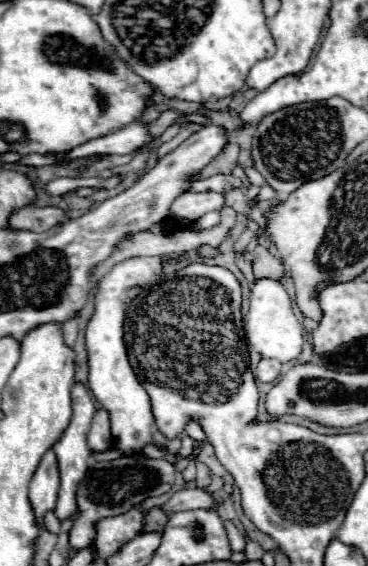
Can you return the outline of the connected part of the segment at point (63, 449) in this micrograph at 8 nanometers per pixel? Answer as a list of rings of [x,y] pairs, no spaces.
[[[75,384],[71,390],[71,398],[73,398],[73,416],[69,426],[65,428],[65,432],[61,434],[61,438],[55,442],[53,450],[57,452],[57,460],[59,460],[59,472],[61,472],[61,488],[59,488],[59,498],[57,498],[57,506],[55,506],[55,516],[63,522],[63,520],[75,520],[79,516],[79,508],[77,508],[77,486],[83,480],[85,472],[87,472],[87,462],[89,462],[89,448],[87,448],[87,432],[95,414],[95,404],[89,396],[89,390],[83,384]]]

